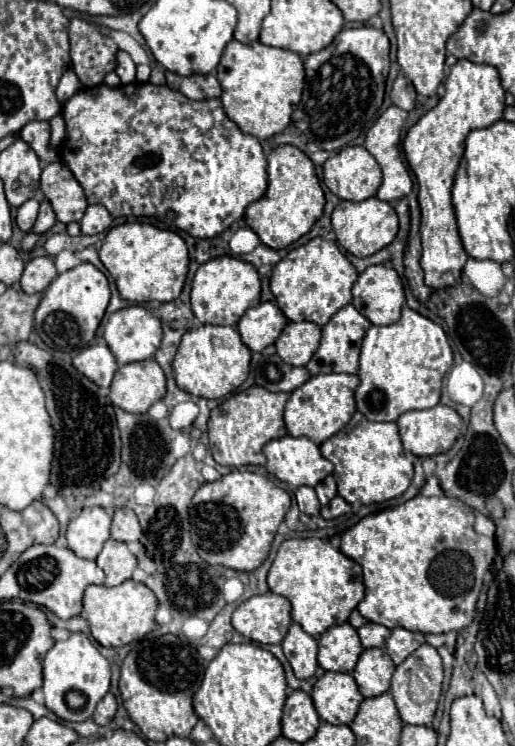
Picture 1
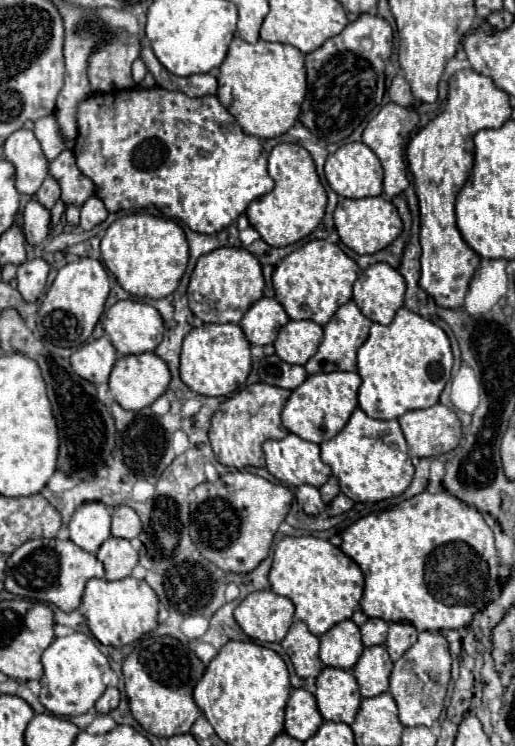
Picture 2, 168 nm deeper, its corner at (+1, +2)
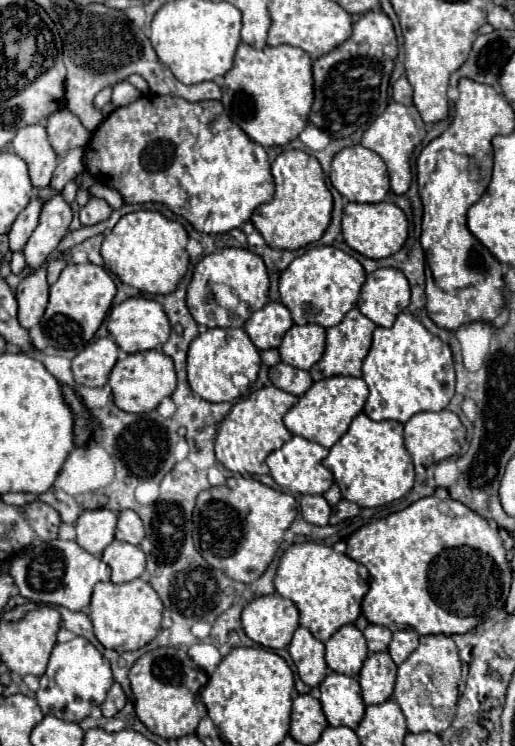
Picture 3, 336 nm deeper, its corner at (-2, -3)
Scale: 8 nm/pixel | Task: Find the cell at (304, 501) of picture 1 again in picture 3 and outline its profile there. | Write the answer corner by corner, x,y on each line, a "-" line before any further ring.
304,494
300,498
300,512
306,522
316,526
326,526
330,518
330,506
320,494

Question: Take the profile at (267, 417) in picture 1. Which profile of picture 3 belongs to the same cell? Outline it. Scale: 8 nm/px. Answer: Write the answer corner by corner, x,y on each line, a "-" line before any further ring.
264,386
246,398
238,400
230,414
220,422
218,436
216,436
216,458
218,462
240,474
268,474
266,456
274,450
278,450
284,442
292,438
292,434
286,430
282,418
284,414
298,402
294,394
288,394
284,390
278,390
274,386

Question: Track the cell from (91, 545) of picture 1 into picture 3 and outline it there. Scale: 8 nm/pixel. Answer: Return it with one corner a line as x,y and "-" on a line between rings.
106,508
84,510
76,522
76,542
90,554
102,556
104,548
114,540
116,514

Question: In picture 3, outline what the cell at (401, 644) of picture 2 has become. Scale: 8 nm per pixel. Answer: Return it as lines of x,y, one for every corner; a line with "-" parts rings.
398,630
392,636
392,642
388,646
388,652
396,664
402,664
416,648
418,648
420,636
414,630

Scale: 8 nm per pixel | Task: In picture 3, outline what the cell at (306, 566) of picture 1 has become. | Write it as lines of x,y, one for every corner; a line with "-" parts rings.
302,542
292,544
282,554
274,586
280,596
290,598
296,604
300,612
300,624
308,628
314,638
326,642
338,628
354,624
354,620
360,616
360,606
368,592
370,576
362,564
354,562
346,554
338,554
334,548
324,544

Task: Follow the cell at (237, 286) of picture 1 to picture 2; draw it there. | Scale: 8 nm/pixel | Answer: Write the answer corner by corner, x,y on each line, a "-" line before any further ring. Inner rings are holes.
219,247
199,257
187,287
187,297
193,315
203,323
239,323
245,311
263,297
263,287
261,265
253,253
241,247
-
209,293
213,293
215,299
207,299

